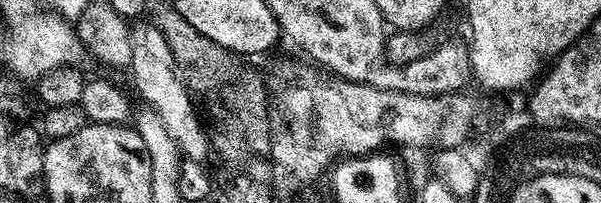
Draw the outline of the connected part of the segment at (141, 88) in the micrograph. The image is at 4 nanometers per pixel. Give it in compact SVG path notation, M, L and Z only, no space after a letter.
M151 23L145 25L134 24L131 28L131 59L127 66L128 72L133 72L133 85L137 93L146 101L148 108L159 115L165 130L172 130L171 139L178 150L188 160L204 162L210 156L203 142L203 131L198 127L193 114L189 114L182 75L176 61L172 57L171 49L163 35Z

